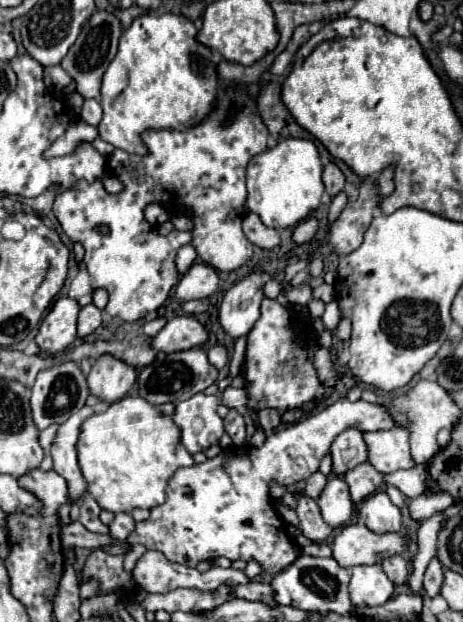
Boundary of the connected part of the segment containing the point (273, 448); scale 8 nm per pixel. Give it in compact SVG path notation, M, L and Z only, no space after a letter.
M341 397L331 405L305 415L297 423L275 431L267 437L263 447L227 447L217 457L207 459L201 465L177 469L167 485L167 501L153 507L151 517L137 523L137 529L127 541L131 545L143 543L147 549L157 549L165 553L169 561L187 567L197 567L197 563L211 561L215 557L227 557L231 561L255 561L261 565L263 573L269 575L283 571L297 561L303 551L301 547L295 547L289 535L281 535L285 523L271 505L269 483L275 479L289 487L305 481L313 471L317 471L321 457L329 451L335 437L347 427L379 431L395 429L397 423L385 405L363 399L351 403L347 397Z

